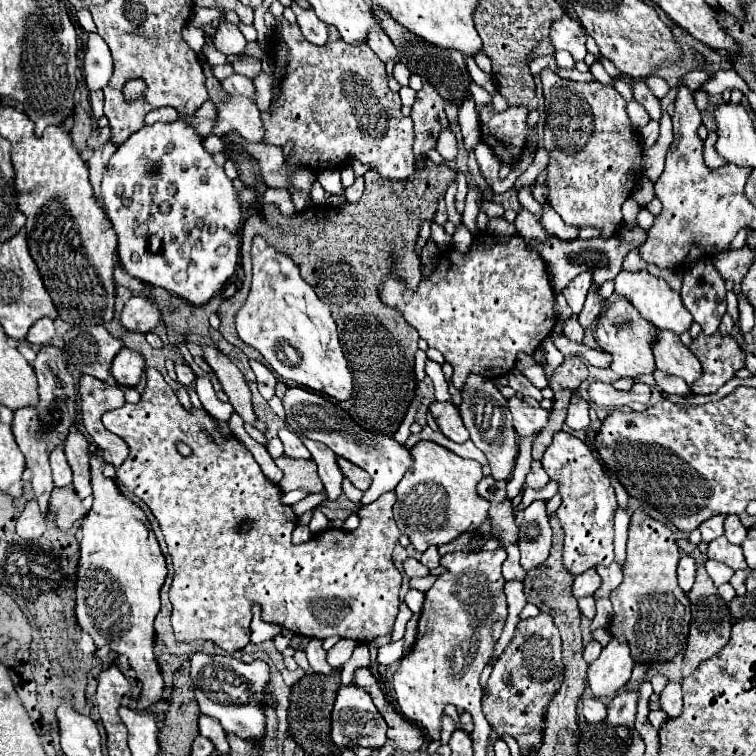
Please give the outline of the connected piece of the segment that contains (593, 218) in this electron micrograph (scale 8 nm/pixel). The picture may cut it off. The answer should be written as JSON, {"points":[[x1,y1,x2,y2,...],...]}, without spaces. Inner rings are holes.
{"points":[[545,68,541,72,543,82,543,94,545,94,545,148,551,154,549,160,549,206,561,216,565,224,575,226,595,226,603,230,603,238,611,238,623,222,621,206,633,192,635,184,641,180,641,154,643,146,639,142,639,136,635,128,631,126,631,120,627,116,627,100,613,88,605,86,597,80,593,82,573,82,559,78,551,68]]}

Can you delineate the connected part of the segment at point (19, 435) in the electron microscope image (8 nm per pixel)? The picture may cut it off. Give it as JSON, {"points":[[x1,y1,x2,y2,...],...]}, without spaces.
{"points":[[43,346,41,352,37,354,35,362,33,362,37,380,39,380,39,406,35,408,21,408,15,412,15,420,13,420,13,436,15,442,19,446,19,450,25,456,27,468,33,472,33,492,35,498,39,502,39,508,43,514,47,514,49,510,49,496,53,490,53,480,51,480,51,466,49,466,49,454,51,450,55,450,59,444,63,444,69,424,75,422,75,414,77,414,77,396,79,390,75,386,73,376,69,374,65,360,59,352,59,348,55,346]]}

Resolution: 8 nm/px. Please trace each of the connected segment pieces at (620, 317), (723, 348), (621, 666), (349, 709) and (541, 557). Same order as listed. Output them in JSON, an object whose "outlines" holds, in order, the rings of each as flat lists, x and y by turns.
{"outlines":[[[617,298,613,302,613,308,607,308,607,312,601,314,599,322,595,324,593,336,599,344,599,348,613,356,611,368,615,374,619,374,623,378,635,378,641,374,651,374,655,370,655,358,653,358,651,346,657,338,657,328,653,328,653,324,645,322,641,318,641,314,633,308,633,304,629,304,629,300]],[[715,332,711,336,699,334,691,340,689,350,701,362,701,378,693,384,693,394,713,394,727,380,735,376,737,370,745,368,745,354,733,336,723,336]],[[611,638,609,644,603,648,601,656,589,664,587,678,593,696,615,696,631,678,633,670,633,658,629,652,627,640,621,638]],[[341,686,337,700,331,712,331,738,339,750,345,750,347,744,357,744,363,748,381,748,387,740,387,724,379,710,373,706,367,692,359,686]],[[535,500,529,508,523,510,517,546,521,550,523,570,537,568,549,556,551,526,549,526,549,520,547,520,543,500]]]}

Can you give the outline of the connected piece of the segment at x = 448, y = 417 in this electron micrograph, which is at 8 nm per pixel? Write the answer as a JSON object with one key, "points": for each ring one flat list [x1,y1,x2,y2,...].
{"points":[[433,402,433,406,429,406,431,416,435,418,435,422,439,424,441,432,453,440,453,442,465,442,469,440,469,432,459,416,459,410,449,404,449,402]]}

